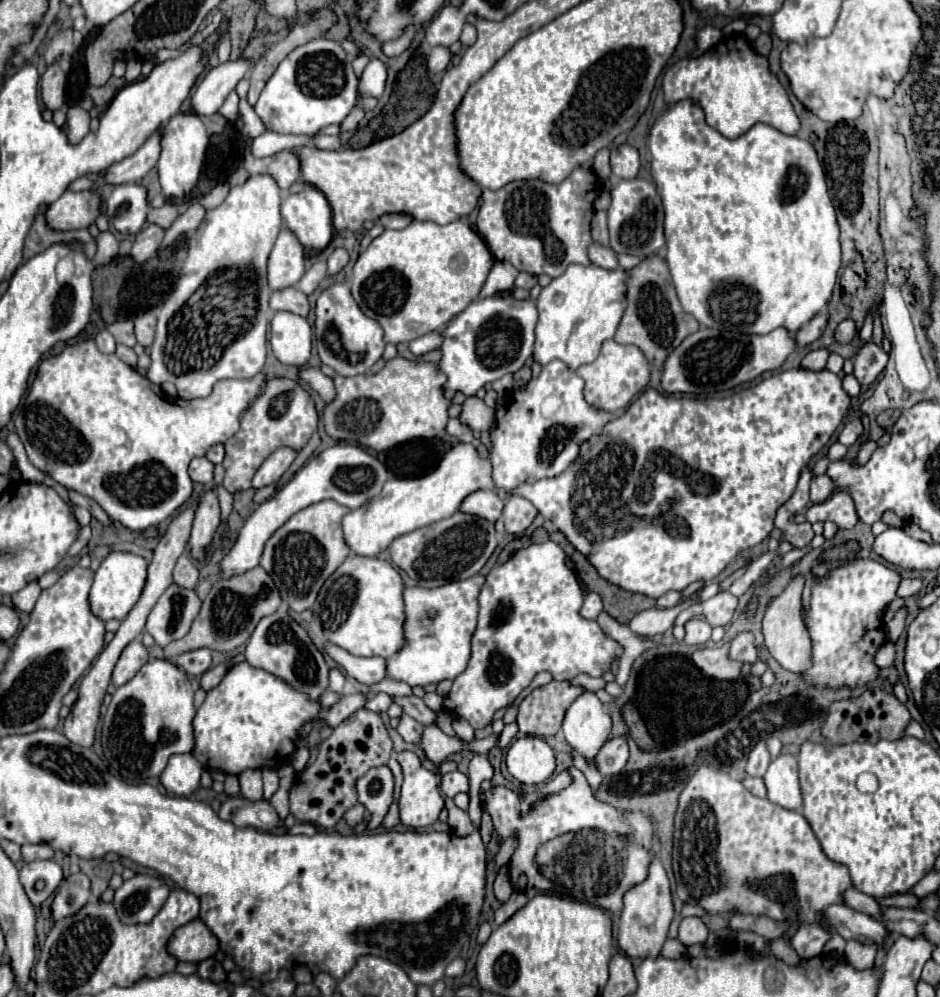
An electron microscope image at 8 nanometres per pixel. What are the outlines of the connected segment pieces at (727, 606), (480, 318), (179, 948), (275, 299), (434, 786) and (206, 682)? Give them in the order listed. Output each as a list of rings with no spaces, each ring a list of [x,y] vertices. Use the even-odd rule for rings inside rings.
[[[723,591],[701,605],[693,605],[681,611],[675,619],[675,625],[685,625],[695,613],[703,613],[711,627],[725,627],[731,621],[735,609],[737,609],[737,597],[731,595],[729,591]]]
[[[493,295],[469,303],[469,307],[443,331],[445,341],[441,345],[443,357],[439,369],[447,375],[445,389],[461,391],[471,397],[485,383],[493,383],[495,379],[521,369],[533,353],[535,325],[537,307],[529,299],[517,301],[511,295]]]
[[[197,917],[173,933],[173,937],[169,941],[169,953],[175,955],[179,961],[209,959],[219,949],[219,939],[213,937],[213,953],[211,953],[211,937],[213,937],[213,933]]]
[[[287,287],[283,291],[271,293],[271,309],[273,311],[291,311],[301,317],[307,317],[311,305],[309,305],[309,297],[303,291],[295,289],[295,287]]]
[[[413,751],[397,753],[397,761],[401,763],[405,775],[399,799],[401,823],[411,829],[433,825],[443,809],[437,775],[425,769]]]
[[[221,663],[221,665],[213,667],[213,669],[209,669],[209,671],[201,677],[201,689],[209,691],[209,689],[217,687],[219,681],[225,677],[225,673],[227,673],[227,665],[225,665],[225,663]]]

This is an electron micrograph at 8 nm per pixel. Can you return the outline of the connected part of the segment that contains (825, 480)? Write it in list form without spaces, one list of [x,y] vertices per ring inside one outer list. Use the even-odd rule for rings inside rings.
[[[827,475],[813,477],[813,481],[811,481],[811,501],[823,503],[831,495],[833,495],[833,481]]]

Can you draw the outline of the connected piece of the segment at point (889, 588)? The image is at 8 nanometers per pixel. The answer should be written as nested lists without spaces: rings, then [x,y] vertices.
[[[863,557],[841,563],[813,583],[809,609],[801,609],[813,643],[811,667],[803,673],[803,679],[807,679],[811,687],[857,689],[881,675],[881,667],[875,665],[875,655],[885,645],[885,625],[879,615],[897,599],[899,583],[901,573],[875,559]]]

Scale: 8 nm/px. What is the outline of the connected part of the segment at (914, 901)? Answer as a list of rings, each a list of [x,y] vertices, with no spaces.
[[[899,893],[899,895],[891,895],[891,897],[883,897],[879,899],[883,905],[891,905],[891,907],[917,907],[919,899],[911,893]]]

